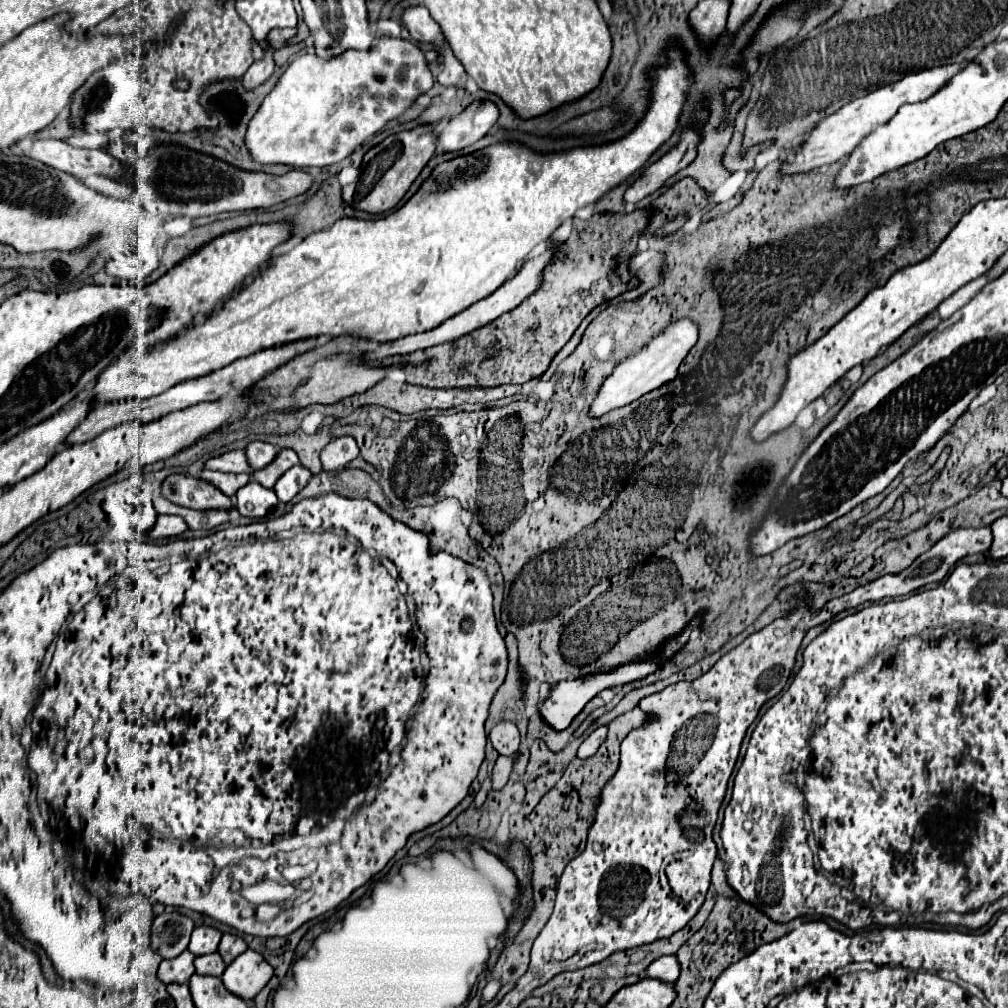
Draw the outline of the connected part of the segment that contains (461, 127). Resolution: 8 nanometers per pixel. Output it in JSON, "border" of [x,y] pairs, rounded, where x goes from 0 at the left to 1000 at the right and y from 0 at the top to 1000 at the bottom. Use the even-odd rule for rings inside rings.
{"border":[[[470,100],[458,112],[444,118],[435,128],[435,150],[456,150],[480,136],[494,120],[494,104],[490,100]]]}

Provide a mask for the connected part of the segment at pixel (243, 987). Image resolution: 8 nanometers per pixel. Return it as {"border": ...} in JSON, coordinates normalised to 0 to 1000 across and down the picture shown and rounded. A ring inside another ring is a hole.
{"border":[[[244,941],[224,959],[220,973],[226,979],[226,983],[234,985],[242,993],[248,993],[262,981],[270,967],[270,957],[260,947],[250,941]]]}

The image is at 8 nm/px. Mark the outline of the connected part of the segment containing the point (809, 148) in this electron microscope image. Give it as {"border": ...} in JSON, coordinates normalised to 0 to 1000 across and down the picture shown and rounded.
{"border":[[[962,61],[935,64],[935,66],[925,66],[925,68],[915,68],[915,70],[909,70],[909,72],[903,72],[903,74],[895,76],[893,80],[881,82],[877,86],[871,86],[869,90],[865,90],[865,92],[861,92],[861,94],[857,94],[853,98],[847,98],[845,102],[837,104],[827,114],[817,116],[808,126],[804,136],[796,142],[796,150],[794,150],[796,152],[796,162],[780,158],[778,172],[800,172],[800,170],[806,170],[810,166],[833,160],[835,156],[841,156],[859,134],[863,134],[867,128],[879,124],[891,112],[891,108],[897,102],[909,102],[909,100],[917,100],[917,98],[925,96],[931,88],[935,88],[960,63]]]}

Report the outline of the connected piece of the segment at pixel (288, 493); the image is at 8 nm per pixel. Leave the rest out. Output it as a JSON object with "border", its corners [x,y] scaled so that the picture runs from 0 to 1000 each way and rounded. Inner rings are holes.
{"border":[[[292,461],[288,467],[284,467],[276,477],[274,477],[274,481],[272,481],[272,487],[274,487],[274,491],[276,491],[276,495],[278,497],[282,497],[282,499],[286,499],[304,479],[306,479],[306,475],[308,475],[308,467],[306,467],[306,463],[302,463],[302,461]]]}

